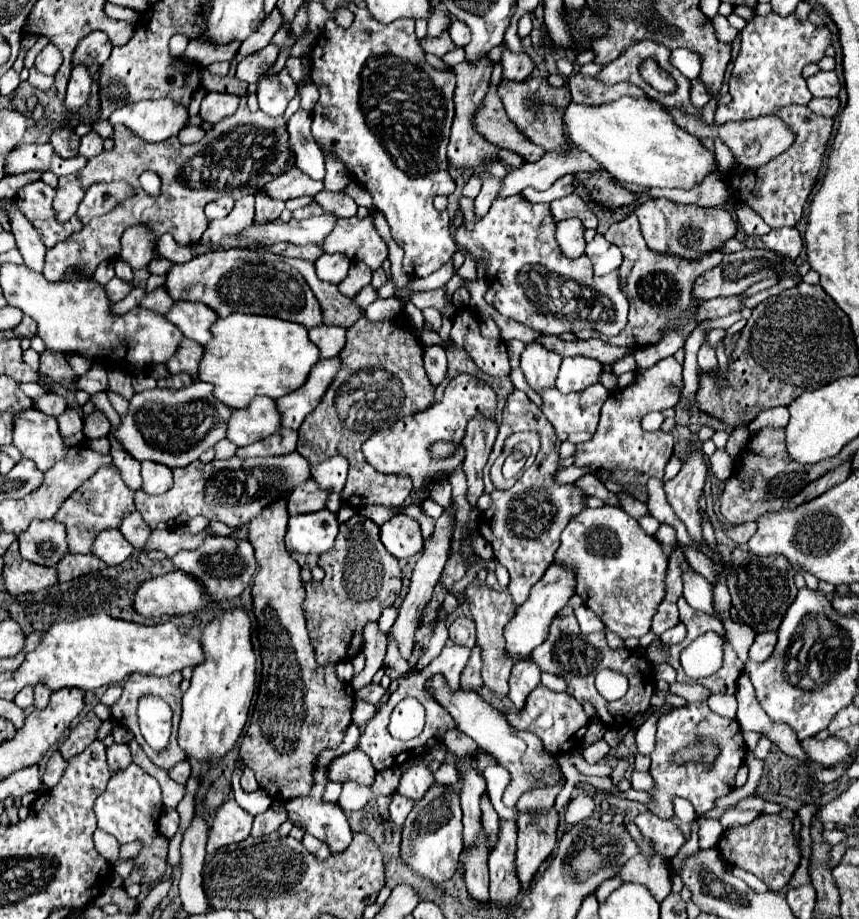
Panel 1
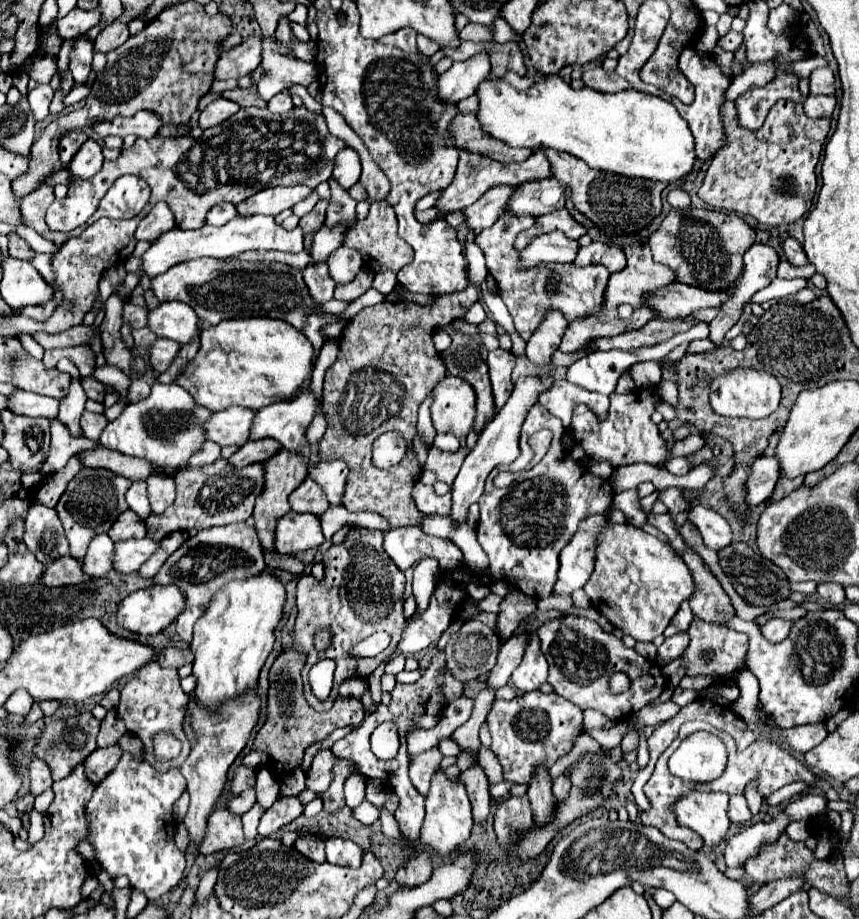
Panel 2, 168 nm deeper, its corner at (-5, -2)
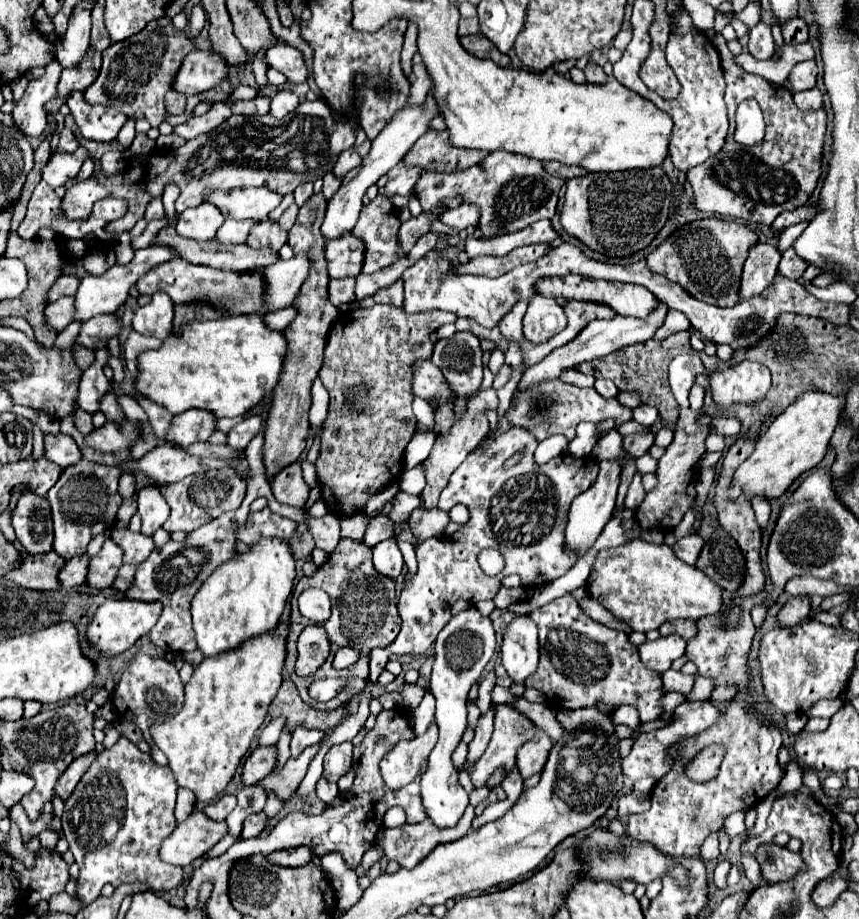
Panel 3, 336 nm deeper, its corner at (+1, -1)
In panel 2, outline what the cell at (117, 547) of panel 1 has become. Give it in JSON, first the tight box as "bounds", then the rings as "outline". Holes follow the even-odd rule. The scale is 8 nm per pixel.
{"bounds":[82,534,114,578],"outline":[[[98,534],[94,542],[90,542],[86,558],[82,560],[82,570],[90,578],[100,578],[112,570],[112,556],[114,556],[114,542],[108,534]]]}

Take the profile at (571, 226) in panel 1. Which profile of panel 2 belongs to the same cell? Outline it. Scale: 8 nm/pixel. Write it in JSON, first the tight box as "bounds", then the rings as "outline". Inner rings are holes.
{"bounds":[518,232,578,270],"outline":[[[550,232],[534,238],[524,250],[520,250],[520,264],[518,268],[528,270],[538,264],[552,264],[552,262],[572,262],[578,252],[578,242],[566,238],[562,232]]]}

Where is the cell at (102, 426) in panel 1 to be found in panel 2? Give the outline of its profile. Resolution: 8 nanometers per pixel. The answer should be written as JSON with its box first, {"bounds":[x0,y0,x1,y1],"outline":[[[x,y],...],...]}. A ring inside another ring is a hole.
{"bounds":[80,412,108,440],"outline":[[[84,412],[82,418],[80,418],[80,426],[82,426],[82,432],[88,440],[98,440],[102,430],[106,428],[108,420],[104,414],[92,414],[92,412]]]}

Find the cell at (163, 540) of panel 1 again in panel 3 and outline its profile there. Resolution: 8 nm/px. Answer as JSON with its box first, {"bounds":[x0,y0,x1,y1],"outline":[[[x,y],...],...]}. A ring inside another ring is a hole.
{"bounds":[86,539,124,587],"outline":[[[106,539],[100,553],[90,559],[90,571],[86,583],[90,587],[110,587],[118,575],[118,569],[124,565],[124,551],[114,541]]]}

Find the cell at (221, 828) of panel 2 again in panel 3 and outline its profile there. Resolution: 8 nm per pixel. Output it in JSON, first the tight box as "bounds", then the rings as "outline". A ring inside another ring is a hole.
{"bounds":[160,811,228,865],"outline":[[[194,811],[184,823],[180,823],[172,837],[160,847],[160,857],[172,865],[190,865],[194,859],[210,851],[222,837],[228,835],[226,821],[212,821],[206,813]]]}

